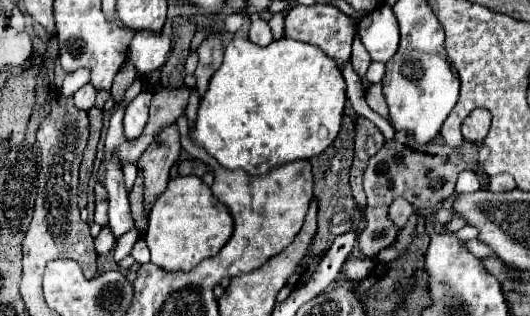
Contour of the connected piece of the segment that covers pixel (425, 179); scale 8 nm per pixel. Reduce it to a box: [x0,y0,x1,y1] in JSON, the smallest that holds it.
[359,132,479,258]

